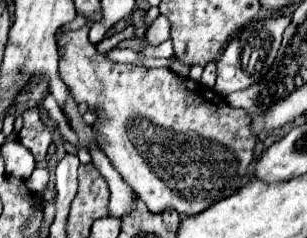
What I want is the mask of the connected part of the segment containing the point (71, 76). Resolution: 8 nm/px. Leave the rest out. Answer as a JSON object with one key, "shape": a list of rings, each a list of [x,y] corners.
{"shape":[[[87,19],[87,25],[82,29],[74,30],[74,32],[70,32],[70,30],[62,30],[62,32],[58,30],[56,32],[56,44],[58,44],[58,54],[60,54],[60,76],[62,76],[64,84],[70,88],[72,96],[78,102],[88,102],[90,110],[94,110],[98,114],[98,120],[94,124],[94,132],[98,136],[98,144],[100,144],[102,152],[108,156],[108,160],[120,172],[120,176],[134,188],[138,198],[144,200],[148,210],[154,212],[154,214],[162,214],[164,210],[172,208],[182,216],[196,216],[196,214],[204,212],[206,208],[210,208],[212,204],[216,204],[216,202],[228,198],[230,194],[234,194],[242,186],[242,178],[246,176],[248,164],[254,160],[254,146],[258,142],[258,136],[252,132],[252,126],[250,126],[250,114],[244,112],[244,110],[230,108],[230,104],[226,104],[226,100],[220,94],[202,86],[200,82],[192,80],[192,86],[190,86],[190,78],[180,78],[174,72],[170,72],[168,68],[144,68],[144,66],[134,66],[134,64],[114,64],[114,62],[110,62],[106,56],[98,54],[98,50],[88,42],[88,33],[92,25],[93,22]]]}

